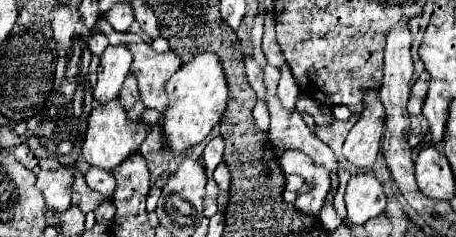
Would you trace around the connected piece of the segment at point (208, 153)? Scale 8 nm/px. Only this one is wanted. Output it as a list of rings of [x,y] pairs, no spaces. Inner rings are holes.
[[[215,137],[207,143],[205,147],[205,153],[203,153],[203,163],[205,163],[205,175],[207,179],[213,179],[213,171],[217,169],[219,163],[223,163],[223,149],[225,149],[225,143],[221,137]]]

